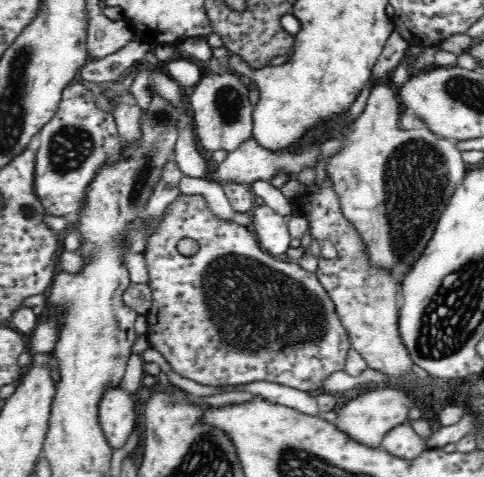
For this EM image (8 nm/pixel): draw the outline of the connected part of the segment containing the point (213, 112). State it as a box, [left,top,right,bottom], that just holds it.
[189,72,253,154]

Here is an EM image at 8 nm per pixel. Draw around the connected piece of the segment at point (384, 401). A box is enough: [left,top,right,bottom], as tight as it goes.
[334,385,417,449]

